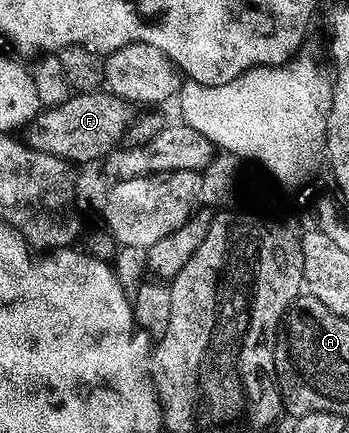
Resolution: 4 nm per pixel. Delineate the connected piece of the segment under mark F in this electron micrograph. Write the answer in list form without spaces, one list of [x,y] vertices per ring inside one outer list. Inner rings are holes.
[[[105,90],[74,93],[63,103],[42,109],[33,124],[35,136],[31,144],[37,150],[47,151],[78,164],[91,164],[104,159],[110,151],[116,149],[118,140],[124,135],[129,123],[127,116],[128,101],[116,97]]]

